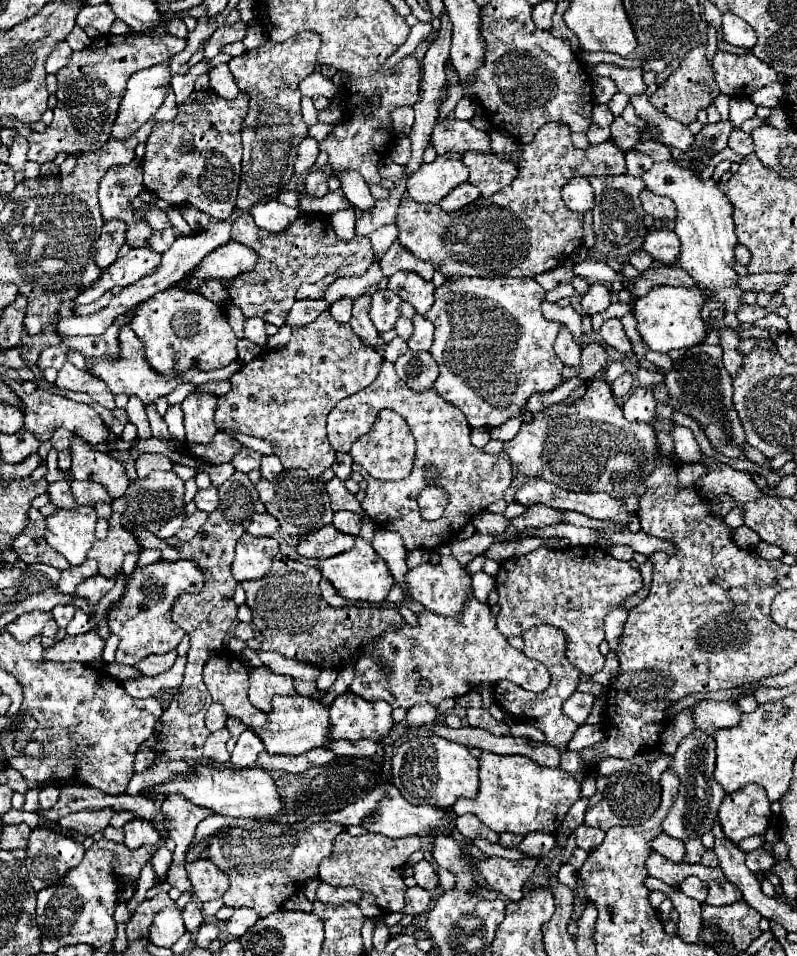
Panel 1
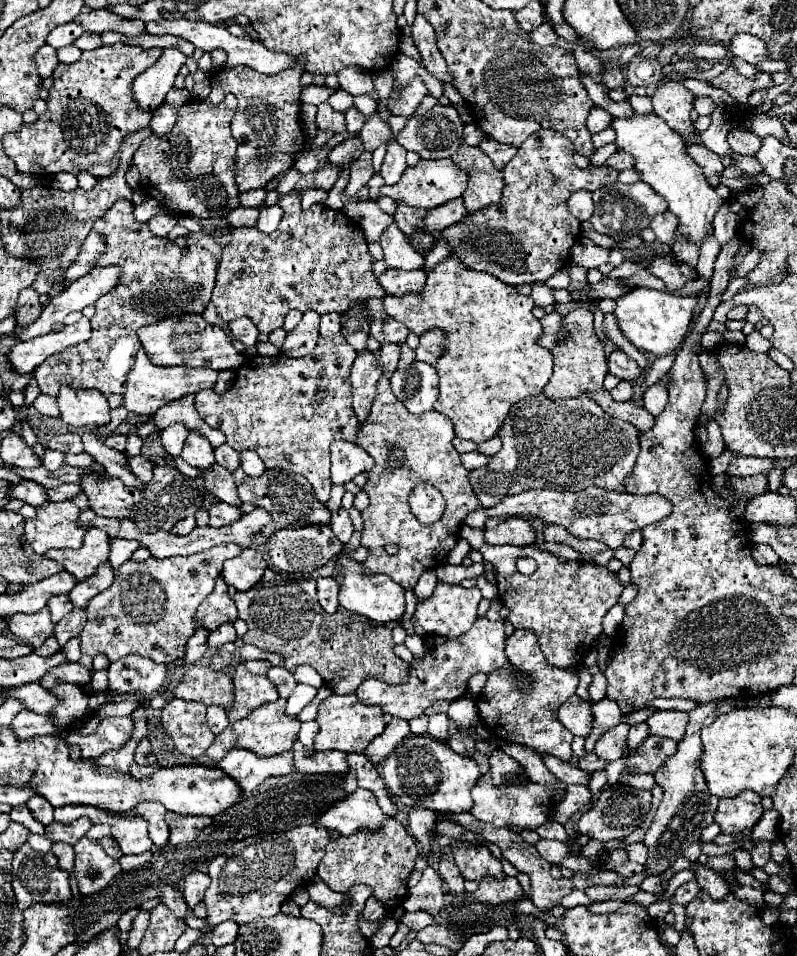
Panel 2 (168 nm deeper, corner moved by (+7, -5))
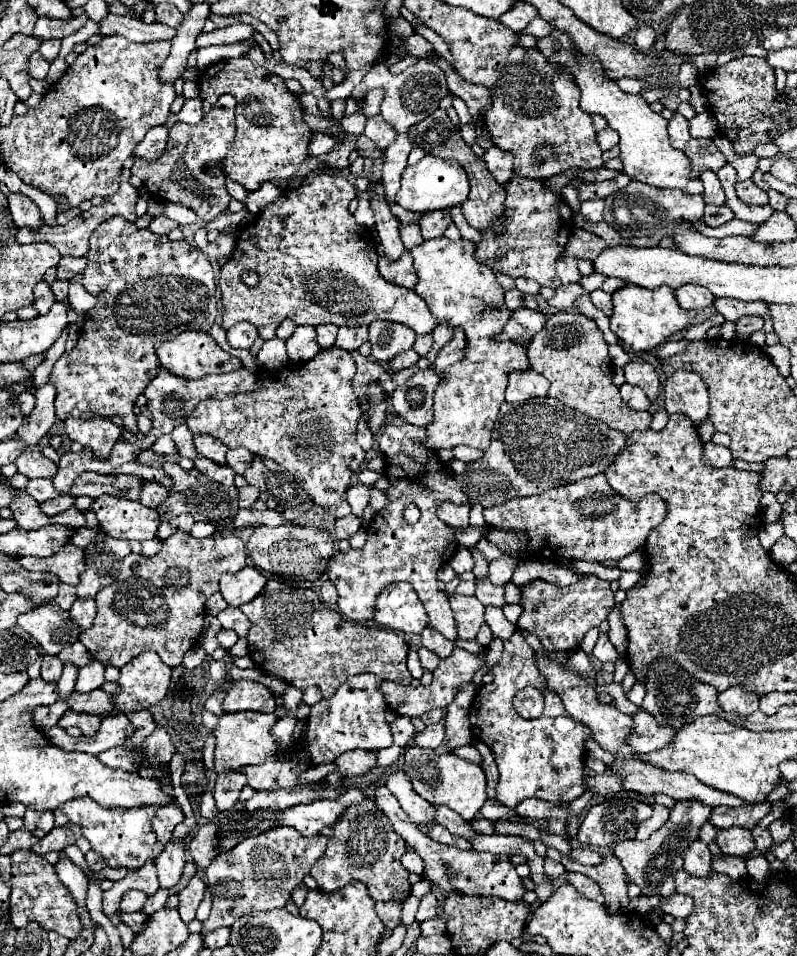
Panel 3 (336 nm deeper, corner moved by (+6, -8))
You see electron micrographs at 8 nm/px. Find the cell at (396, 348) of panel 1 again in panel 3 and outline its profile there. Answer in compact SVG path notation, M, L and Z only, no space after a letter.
M409 349L409 351L397 355L393 361L389 361L387 367L393 369L393 371L399 371L399 369L407 369L411 365L417 365L417 361L419 361L419 353L415 353L413 349Z

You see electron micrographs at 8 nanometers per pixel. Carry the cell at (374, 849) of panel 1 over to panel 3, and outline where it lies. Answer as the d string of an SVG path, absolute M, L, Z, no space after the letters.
M365 797L365 803L357 803L357 807L349 807L349 811L341 815L341 823L333 827L333 837L327 843L327 851L313 865L311 877L317 881L321 891L337 891L351 879L357 879L367 885L369 895L375 901L405 901L411 893L409 871L401 865L405 851L405 841L393 831L375 799Z

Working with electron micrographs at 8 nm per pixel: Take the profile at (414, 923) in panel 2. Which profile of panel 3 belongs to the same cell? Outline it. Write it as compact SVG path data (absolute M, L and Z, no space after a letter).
M433 917L433 919L421 923L421 933L423 935L439 935L439 933L445 933L445 927L447 927L447 923L443 917Z

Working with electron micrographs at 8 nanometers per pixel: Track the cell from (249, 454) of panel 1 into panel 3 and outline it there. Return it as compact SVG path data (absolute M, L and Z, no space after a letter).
M193 435L193 443L195 443L195 449L199 455L203 455L215 463L225 465L227 447L219 439L215 439L211 435Z

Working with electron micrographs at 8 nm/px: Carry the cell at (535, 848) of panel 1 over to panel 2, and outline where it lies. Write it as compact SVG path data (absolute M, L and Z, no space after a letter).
M538 840L534 844L536 852L540 852L540 856L544 856L544 860L548 860L550 864L558 864L564 856L568 856L570 848L564 842L558 840Z

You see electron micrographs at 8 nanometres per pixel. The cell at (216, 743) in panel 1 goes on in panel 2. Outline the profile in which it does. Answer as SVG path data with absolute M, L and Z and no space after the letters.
M278 698L272 704L262 704L260 708L252 710L252 714L246 716L246 722L244 720L236 722L232 724L232 728L226 728L222 734L218 734L210 744L210 748L206 750L206 756L218 762L228 752L228 748L252 748L252 752L256 752L258 756L274 756L280 752L288 752L292 744L298 740L302 722L296 716L288 716L284 712L284 704L286 700Z

